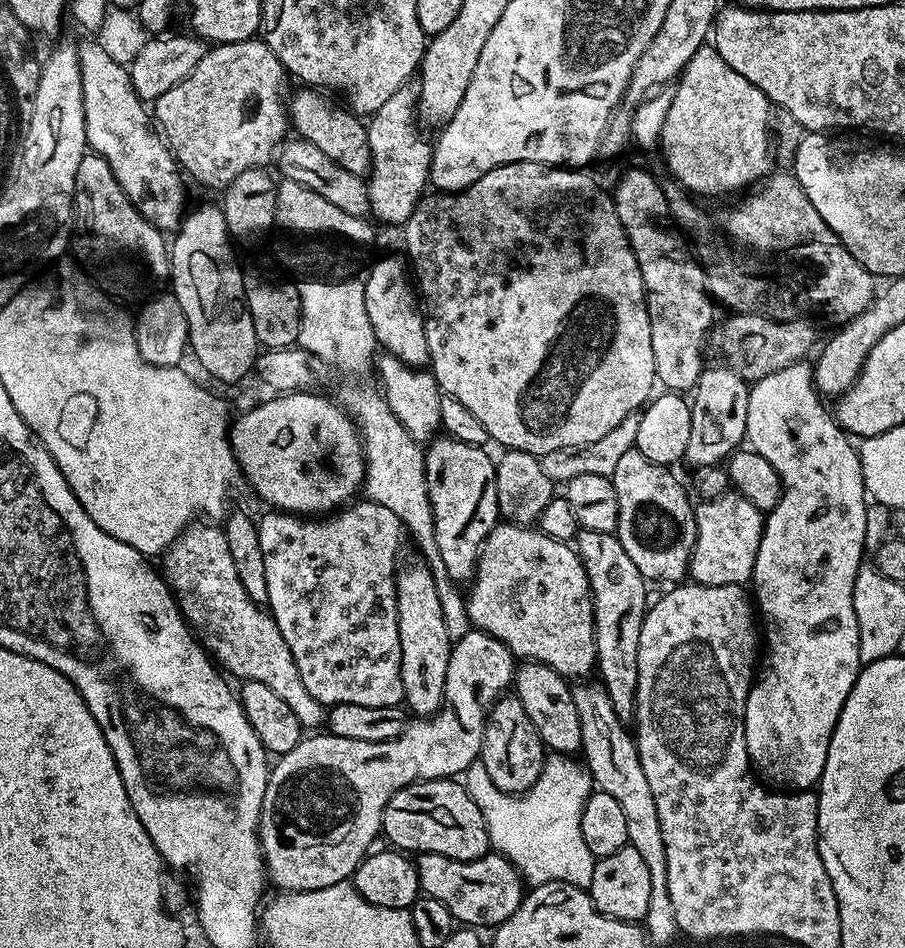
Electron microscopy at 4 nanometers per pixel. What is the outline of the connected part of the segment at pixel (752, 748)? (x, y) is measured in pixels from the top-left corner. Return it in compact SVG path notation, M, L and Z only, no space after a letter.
M799 362L792 366L786 366L784 370L777 370L774 374L766 374L766 378L755 381L748 389L748 405L746 406L746 430L748 435L746 440L751 451L762 454L762 458L766 458L766 462L770 462L770 466L774 466L774 470L780 479L782 491L778 502L772 507L772 511L767 513L764 522L764 533L760 539L758 554L752 571L751 583L756 584L754 604L759 615L761 617L764 615L768 619L765 624L764 621L762 624L762 640L763 643L764 640L768 643L768 653L765 656L763 653L762 667L759 669L758 679L748 691L746 714L744 715L744 733L746 734L746 746L748 747L748 759L751 767L769 785L780 790L812 790L819 785L820 775L826 766L826 754L830 746L830 738L834 734L834 726L838 722L840 711L843 710L846 698L850 694L857 676L860 675L862 667L860 655L858 654L858 622L854 614L854 598L852 597L854 594L854 578L858 571L858 563L856 564L856 536L858 540L856 495L861 495L862 492L862 466L860 465L857 445L853 443L848 433L837 424L835 415L829 409L828 412L824 409L823 402L825 403L821 393L816 391L813 365L808 362Z

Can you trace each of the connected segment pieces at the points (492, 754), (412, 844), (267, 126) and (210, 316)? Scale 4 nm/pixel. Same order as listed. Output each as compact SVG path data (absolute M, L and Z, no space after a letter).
M515 694L501 696L488 711L479 758L479 763L486 766L486 774L490 774L490 782L494 782L494 786L498 786L498 790L503 792L528 792L534 782L538 782L545 759L546 749L542 738L538 730L534 730L534 722L530 722L522 702Z
M452 778L443 780L417 780L415 784L408 784L394 794L384 811L383 839L388 839L393 849L405 854L442 854L446 858L455 860L477 860L489 855L488 827L482 818L482 810L470 798L467 787Z
M253 38L209 47L202 62L194 66L190 75L182 78L178 86L170 86L170 90L166 90L166 94L154 102L155 123L172 149L176 163L198 183L217 190L227 188L245 170L271 165L290 132L284 80L286 73L283 62L274 54L274 50L270 50L270 46L264 44L263 39Z
M204 204L201 208L196 208L187 213L181 219L179 228L176 229L174 235L170 240L170 288L171 295L178 298L178 306L182 306L182 314L186 314L186 322L188 323L188 347L191 355L196 355L196 360L213 376L216 380L221 380L224 384L232 384L235 380L243 378L247 372L253 371L256 358L258 355L258 343L256 341L254 330L254 318L251 317L251 312L248 309L247 295L244 293L244 273L241 265L236 265L236 256L232 253L234 249L234 241L231 236L228 235L228 227L226 226L226 218L224 217L223 207L217 206L216 208L212 204Z

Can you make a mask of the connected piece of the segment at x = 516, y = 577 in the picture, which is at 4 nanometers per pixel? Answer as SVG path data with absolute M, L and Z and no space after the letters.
M497 523L480 548L470 587L468 616L473 629L498 638L513 656L550 666L569 681L593 675L596 631L592 588L571 543L550 538L532 526Z

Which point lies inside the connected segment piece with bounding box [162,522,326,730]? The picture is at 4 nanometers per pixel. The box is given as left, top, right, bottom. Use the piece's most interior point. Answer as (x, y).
(241, 637)

